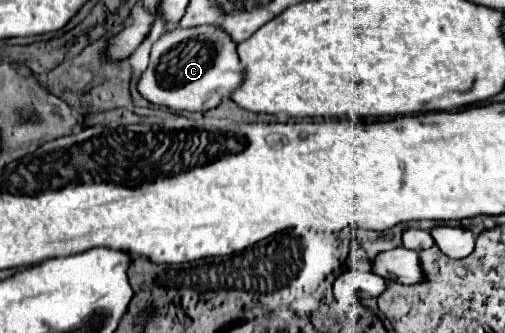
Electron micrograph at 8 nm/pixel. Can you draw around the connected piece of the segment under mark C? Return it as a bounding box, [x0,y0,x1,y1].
[138,27,242,111]

